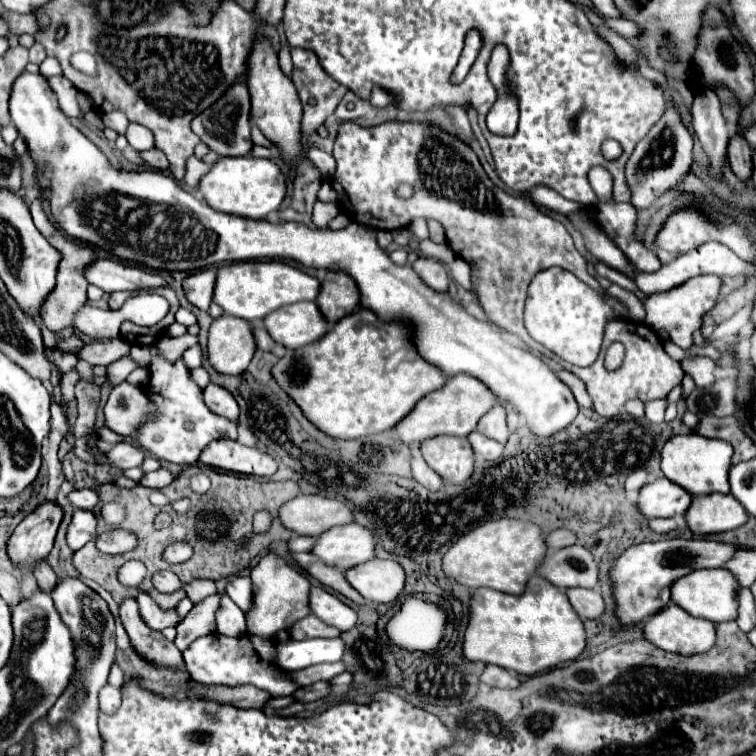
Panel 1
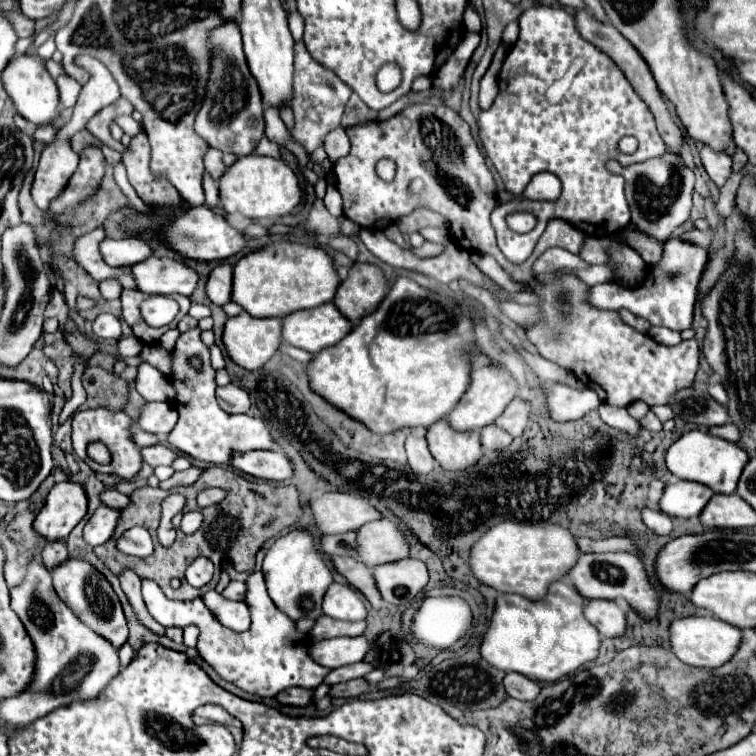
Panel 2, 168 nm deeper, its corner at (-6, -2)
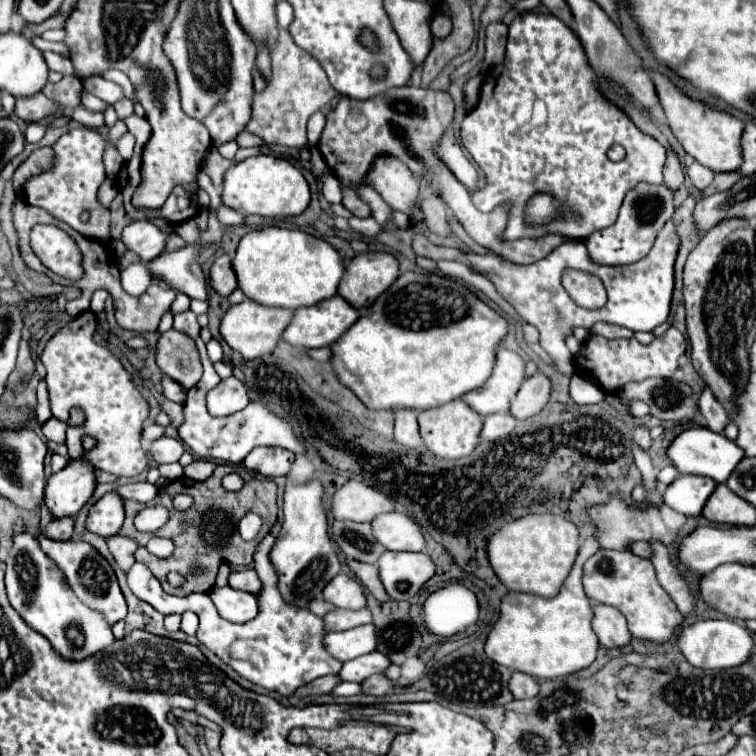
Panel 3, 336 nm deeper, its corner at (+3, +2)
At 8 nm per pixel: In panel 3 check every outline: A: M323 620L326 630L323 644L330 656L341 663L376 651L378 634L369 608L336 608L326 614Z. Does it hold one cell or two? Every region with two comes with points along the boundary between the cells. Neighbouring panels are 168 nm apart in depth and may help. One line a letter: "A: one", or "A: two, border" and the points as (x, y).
A: two, border (371, 623), (343, 630), (328, 631), (326, 633)

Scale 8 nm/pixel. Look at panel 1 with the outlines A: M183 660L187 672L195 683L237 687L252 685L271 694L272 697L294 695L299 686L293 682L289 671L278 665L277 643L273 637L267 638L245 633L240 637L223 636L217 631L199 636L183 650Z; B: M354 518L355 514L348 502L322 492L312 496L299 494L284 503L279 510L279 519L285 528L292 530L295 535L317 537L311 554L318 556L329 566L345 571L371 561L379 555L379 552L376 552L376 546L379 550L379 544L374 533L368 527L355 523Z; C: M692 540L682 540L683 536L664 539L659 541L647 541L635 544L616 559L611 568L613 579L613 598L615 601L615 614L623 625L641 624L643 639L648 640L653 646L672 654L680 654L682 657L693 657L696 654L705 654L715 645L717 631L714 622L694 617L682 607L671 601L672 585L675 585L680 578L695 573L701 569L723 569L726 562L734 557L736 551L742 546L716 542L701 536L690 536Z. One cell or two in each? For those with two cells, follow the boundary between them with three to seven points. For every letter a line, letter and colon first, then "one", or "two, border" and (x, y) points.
A: one
B: two, border (354, 523), (348, 522), (336, 525), (316, 536)
C: two, border (671, 602), (655, 613), (640, 623)

